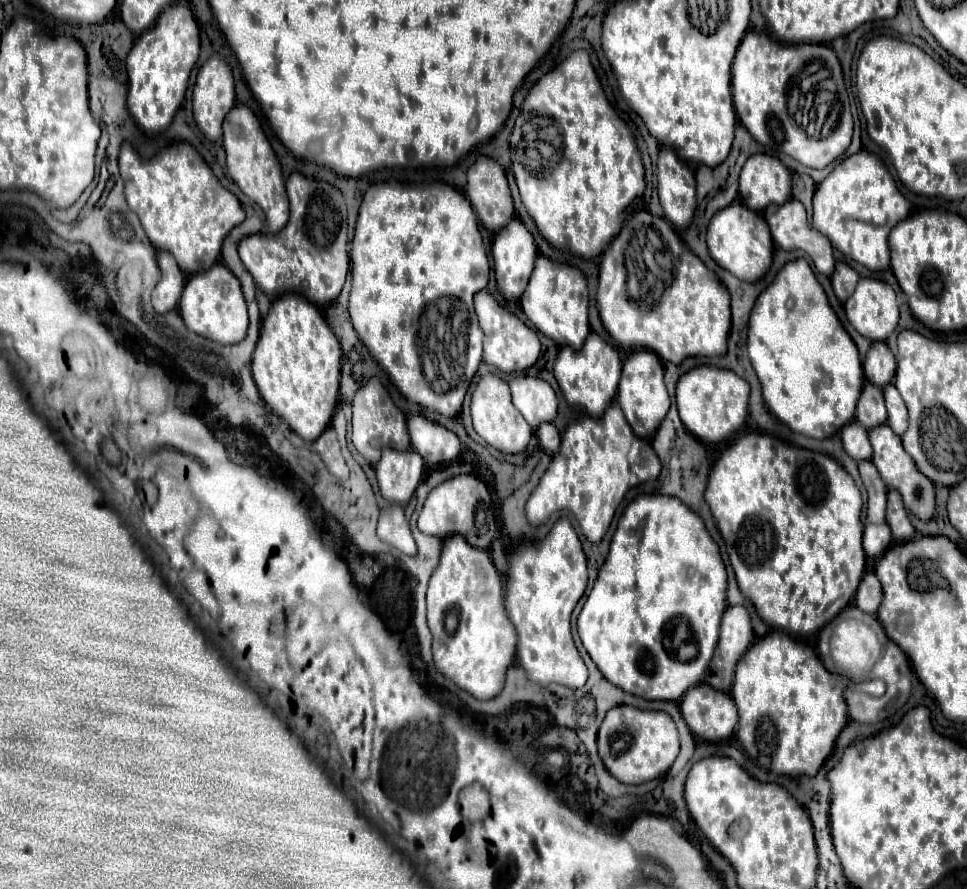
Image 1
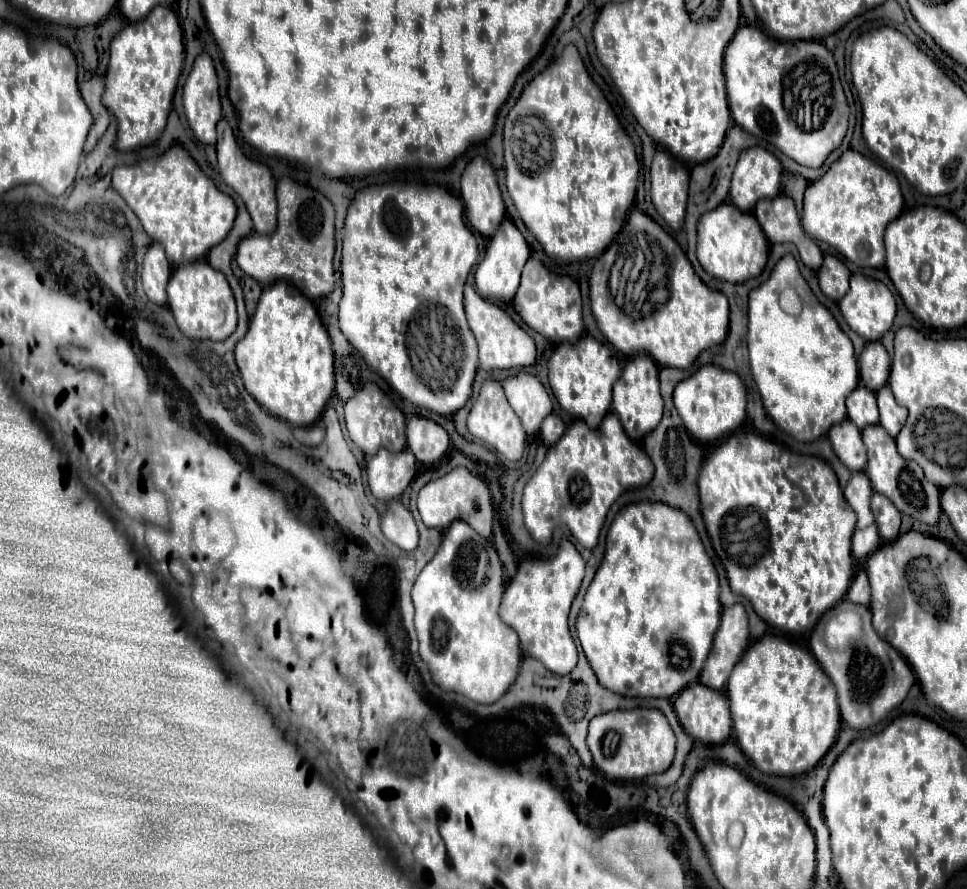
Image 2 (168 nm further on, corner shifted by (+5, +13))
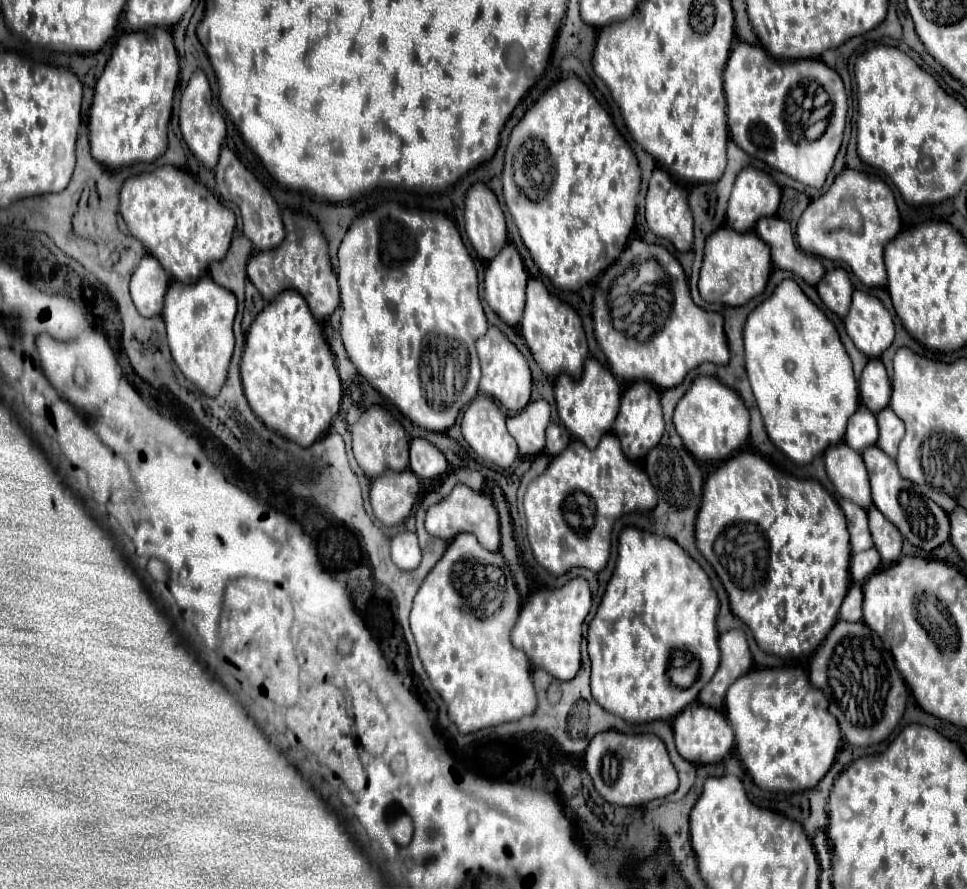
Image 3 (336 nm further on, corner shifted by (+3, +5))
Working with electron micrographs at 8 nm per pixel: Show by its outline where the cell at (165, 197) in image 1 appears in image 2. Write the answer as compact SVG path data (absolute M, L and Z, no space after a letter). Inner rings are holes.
M172 145L160 157L136 165L116 167L112 173L112 185L136 213L144 231L164 245L172 265L206 257L208 251L228 235L236 219L232 197L218 191L214 181L182 145Z

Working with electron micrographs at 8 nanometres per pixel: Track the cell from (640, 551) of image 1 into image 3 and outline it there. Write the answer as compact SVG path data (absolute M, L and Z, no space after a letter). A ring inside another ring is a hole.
M626 527L620 535L614 575L606 587L596 617L588 627L588 653L592 661L590 689L594 701L626 723L652 723L674 717L678 711L682 711L682 707L690 705L698 697L698 691L718 669L716 613L718 597L710 587L708 575L690 555L686 555L682 547L678 547L678 543L660 535L638 531L634 527ZM676 649L690 651L700 663L698 679L688 689L674 687L668 677L668 667Z

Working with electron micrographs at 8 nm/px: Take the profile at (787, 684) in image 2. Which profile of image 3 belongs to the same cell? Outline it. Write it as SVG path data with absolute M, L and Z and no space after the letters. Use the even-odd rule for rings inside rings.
M754 669L730 685L726 695L726 717L734 727L736 749L754 783L764 791L808 791L814 789L832 767L840 751L842 735L836 717L828 711L828 699L812 687L804 669Z

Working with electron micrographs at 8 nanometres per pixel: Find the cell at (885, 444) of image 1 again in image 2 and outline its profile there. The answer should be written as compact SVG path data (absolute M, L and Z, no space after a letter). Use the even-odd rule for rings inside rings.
M878 423L872 425L872 427L862 429L862 439L864 439L866 451L868 451L866 473L868 473L870 481L872 481L874 491L886 495L898 507L898 511L910 515L912 519L928 523L928 525L938 523L938 517L940 517L940 489L936 489L934 483L928 483L924 473L914 475L910 471L904 471L906 461L896 451L894 439Z

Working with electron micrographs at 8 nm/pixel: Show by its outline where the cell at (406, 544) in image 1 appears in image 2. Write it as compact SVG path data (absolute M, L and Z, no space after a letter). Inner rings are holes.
M394 499L388 503L386 513L380 517L380 527L386 539L390 539L400 549L414 551L418 547L418 529L414 517L400 501Z

